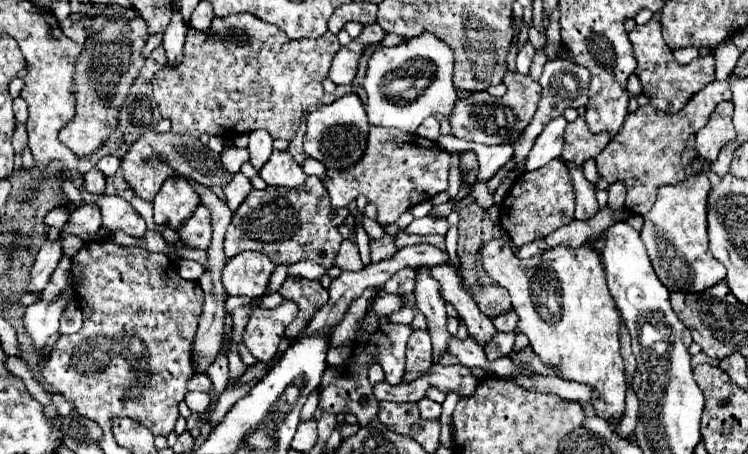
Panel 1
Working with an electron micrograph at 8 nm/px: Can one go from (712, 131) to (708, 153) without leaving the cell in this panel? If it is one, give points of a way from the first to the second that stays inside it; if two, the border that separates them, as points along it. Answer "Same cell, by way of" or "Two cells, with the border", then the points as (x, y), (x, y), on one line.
Same cell, by way of (709, 143)

